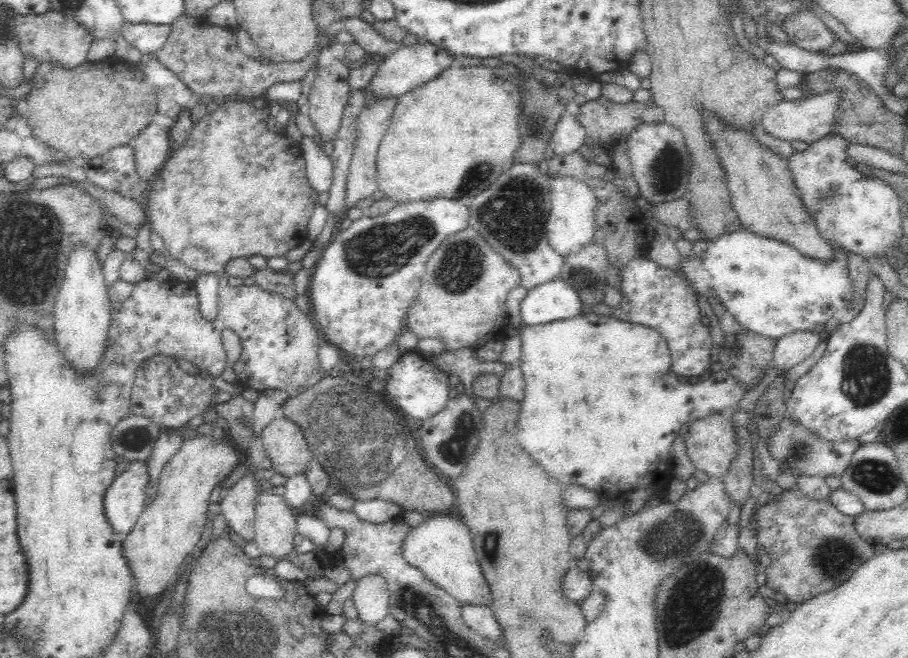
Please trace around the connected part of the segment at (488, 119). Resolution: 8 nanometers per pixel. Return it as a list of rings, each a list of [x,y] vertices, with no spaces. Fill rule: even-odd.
[[[482,65],[448,67],[412,92],[406,92],[396,101],[388,130],[377,150],[377,190],[396,205],[438,198],[458,200],[466,195],[475,197],[481,194],[513,162],[513,154],[520,144],[517,127],[519,102],[516,85],[497,78],[492,68]]]

